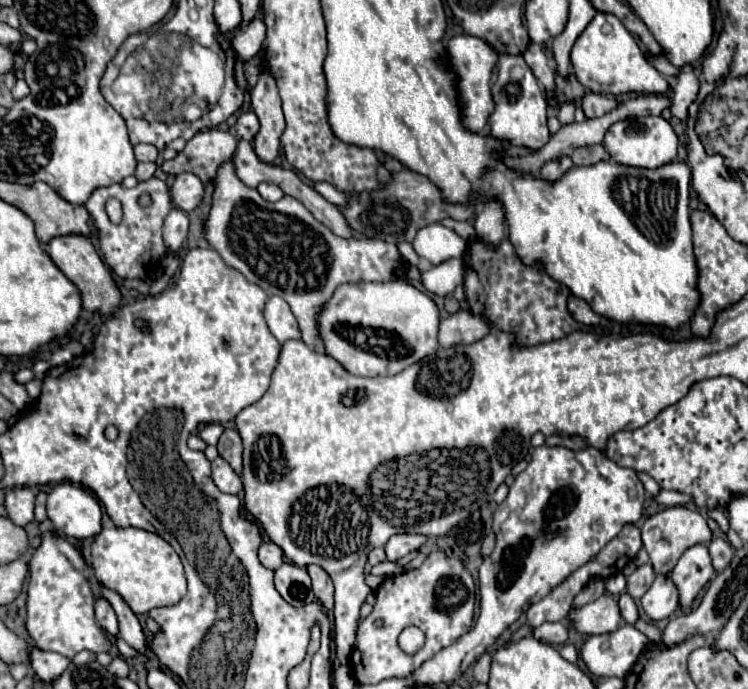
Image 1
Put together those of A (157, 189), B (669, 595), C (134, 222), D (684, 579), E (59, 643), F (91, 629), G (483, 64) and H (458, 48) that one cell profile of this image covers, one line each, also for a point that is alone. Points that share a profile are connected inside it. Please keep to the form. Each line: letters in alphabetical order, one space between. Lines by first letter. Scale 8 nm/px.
A C
B
D
E F
G H

